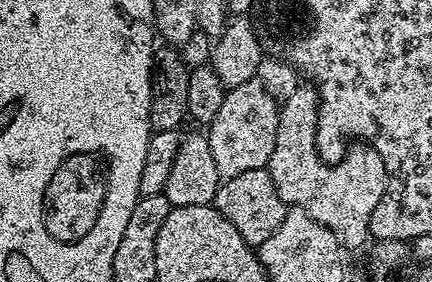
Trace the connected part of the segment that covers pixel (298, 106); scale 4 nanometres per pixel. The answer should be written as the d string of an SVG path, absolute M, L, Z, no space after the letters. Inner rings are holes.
M302 83L280 105L280 119L278 121L278 139L274 143L274 151L270 155L266 166L270 179L274 179L274 187L278 187L278 195L284 200L285 206L295 207L306 211L318 223L322 223L338 238L345 250L363 250L370 241L370 215L374 215L374 207L384 194L385 183L373 185L359 185L350 183L344 173L330 171L320 165L320 156L316 150L316 123L318 93L311 84Z

